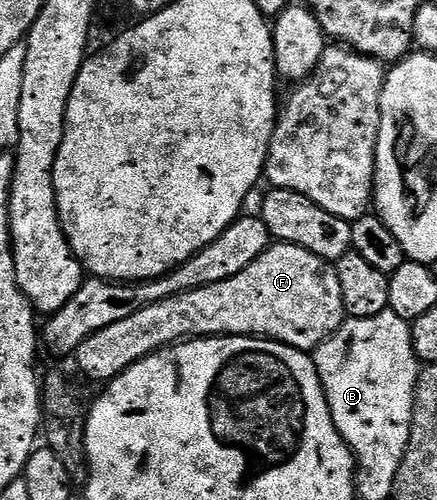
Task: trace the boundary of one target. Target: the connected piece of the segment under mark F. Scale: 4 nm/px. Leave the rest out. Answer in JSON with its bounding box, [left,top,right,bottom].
[74,242,345,384]

